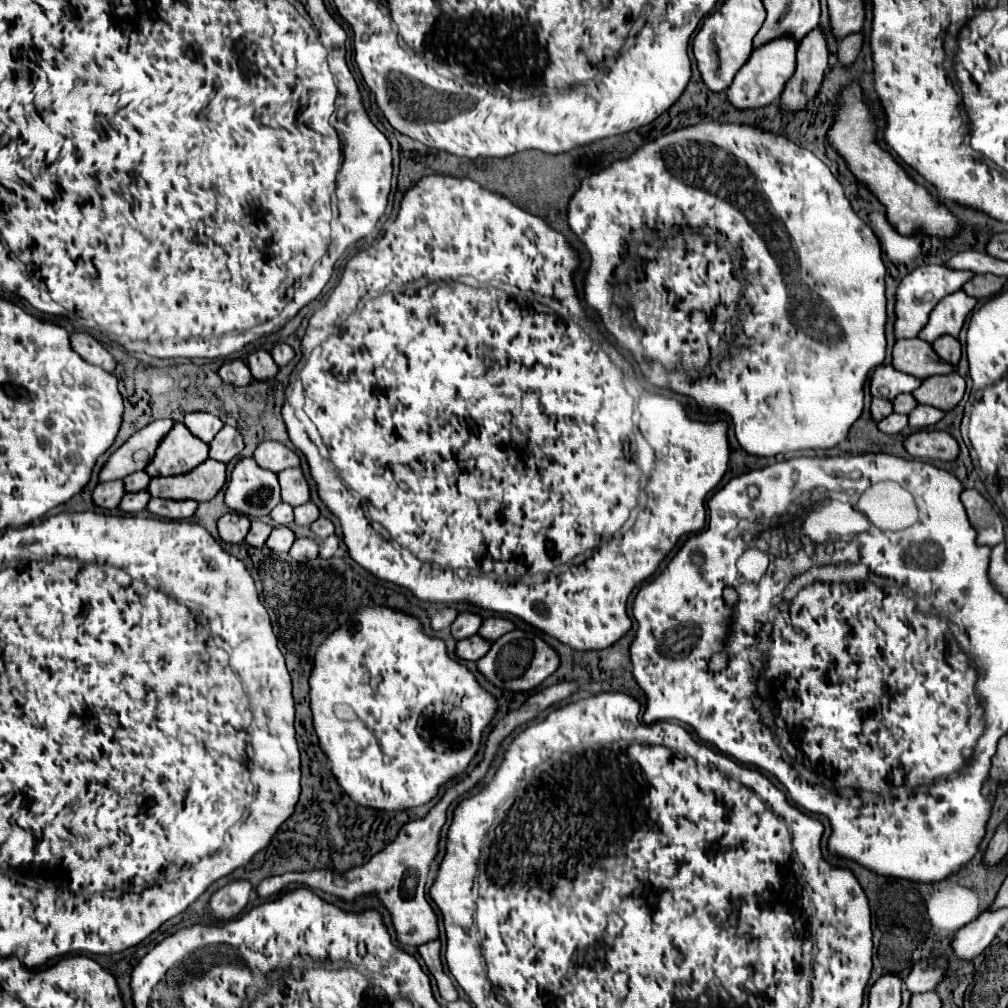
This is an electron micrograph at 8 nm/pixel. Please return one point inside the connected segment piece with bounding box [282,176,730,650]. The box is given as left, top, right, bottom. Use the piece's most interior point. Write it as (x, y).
(451, 479)

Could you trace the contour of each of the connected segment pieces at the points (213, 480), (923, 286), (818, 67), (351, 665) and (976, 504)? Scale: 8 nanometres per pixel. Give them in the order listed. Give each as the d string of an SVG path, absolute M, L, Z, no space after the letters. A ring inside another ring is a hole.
M208 458L192 472L168 478L152 478L148 492L156 498L172 500L212 500L226 484L226 464Z
M920 266L912 270L898 286L896 292L896 338L916 338L928 324L934 306L948 294L962 290L962 286L974 276L968 270L952 270L948 266Z
M820 24L802 38L802 42L798 44L796 60L796 72L788 80L780 98L782 110L790 112L802 110L806 102L814 100L816 92L820 90L824 70L828 68L828 44L824 28Z
M390 606L358 608L352 628L340 626L328 634L314 654L308 682L314 730L320 748L328 756L332 774L356 804L374 810L402 812L432 802L448 780L466 772L480 750L484 728L498 712L498 700L478 684L464 664L448 656L442 638L428 636L416 616ZM460 742L464 744L458 750L440 752Z
M964 490L962 504L968 512L970 522L978 530L978 544L996 546L1004 540L1004 522L1000 514L978 490Z

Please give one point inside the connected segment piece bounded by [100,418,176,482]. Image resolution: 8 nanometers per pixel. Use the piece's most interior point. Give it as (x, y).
(133, 455)

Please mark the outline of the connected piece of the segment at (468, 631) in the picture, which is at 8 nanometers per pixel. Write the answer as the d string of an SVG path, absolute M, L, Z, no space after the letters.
M466 610L466 612L460 612L458 618L454 620L454 624L452 624L452 634L454 634L458 640L462 640L462 638L468 638L468 636L478 634L480 626L482 626L482 616L476 614L476 612Z

